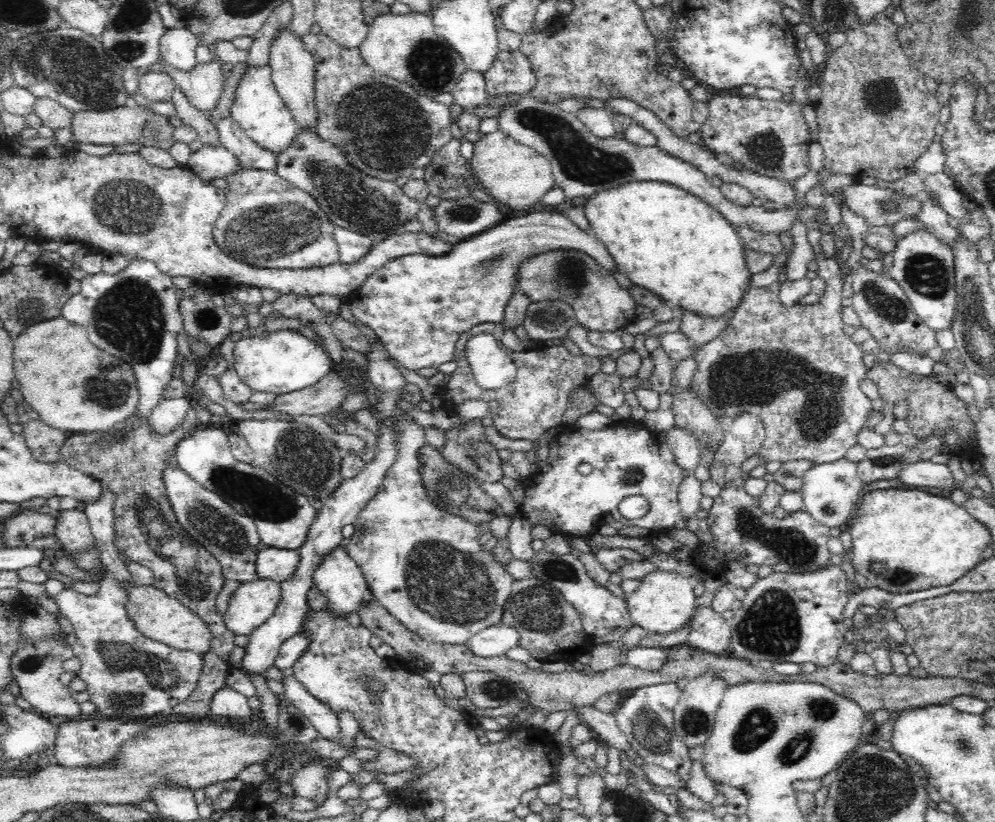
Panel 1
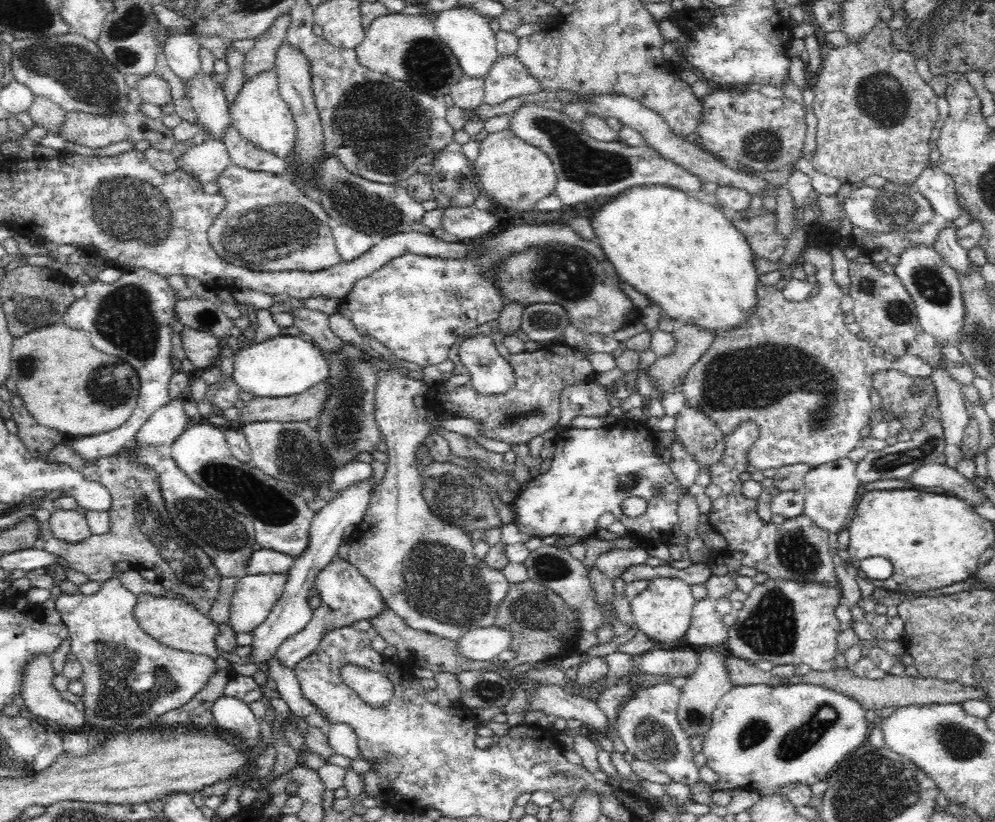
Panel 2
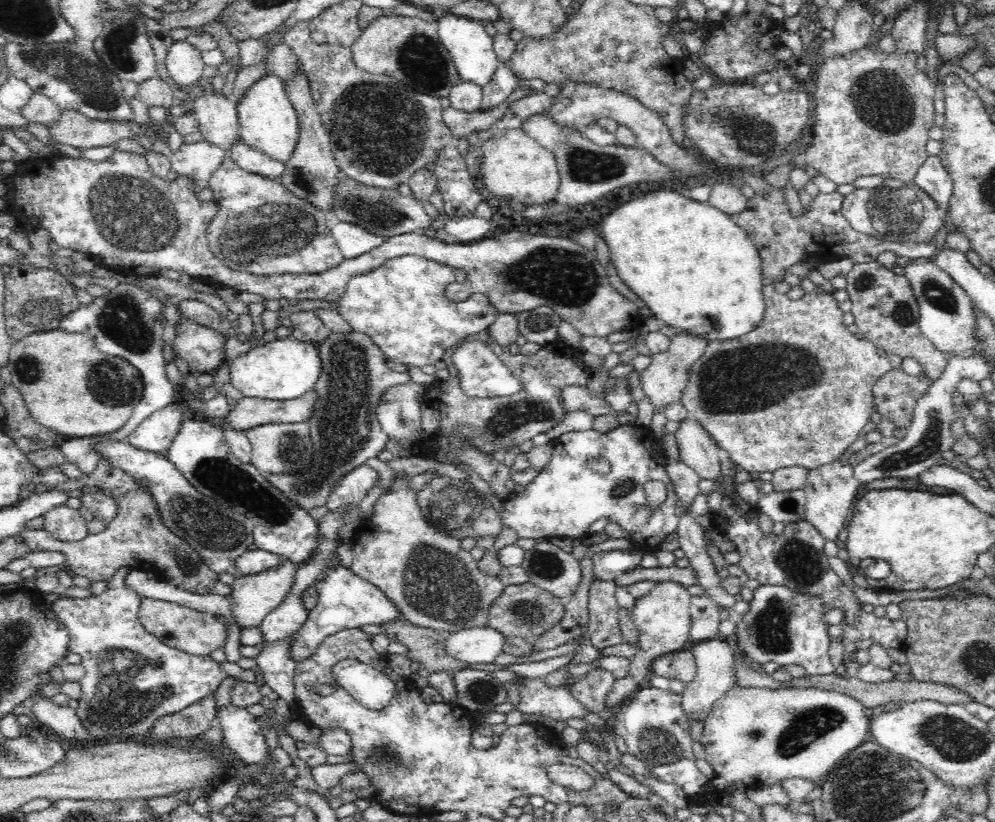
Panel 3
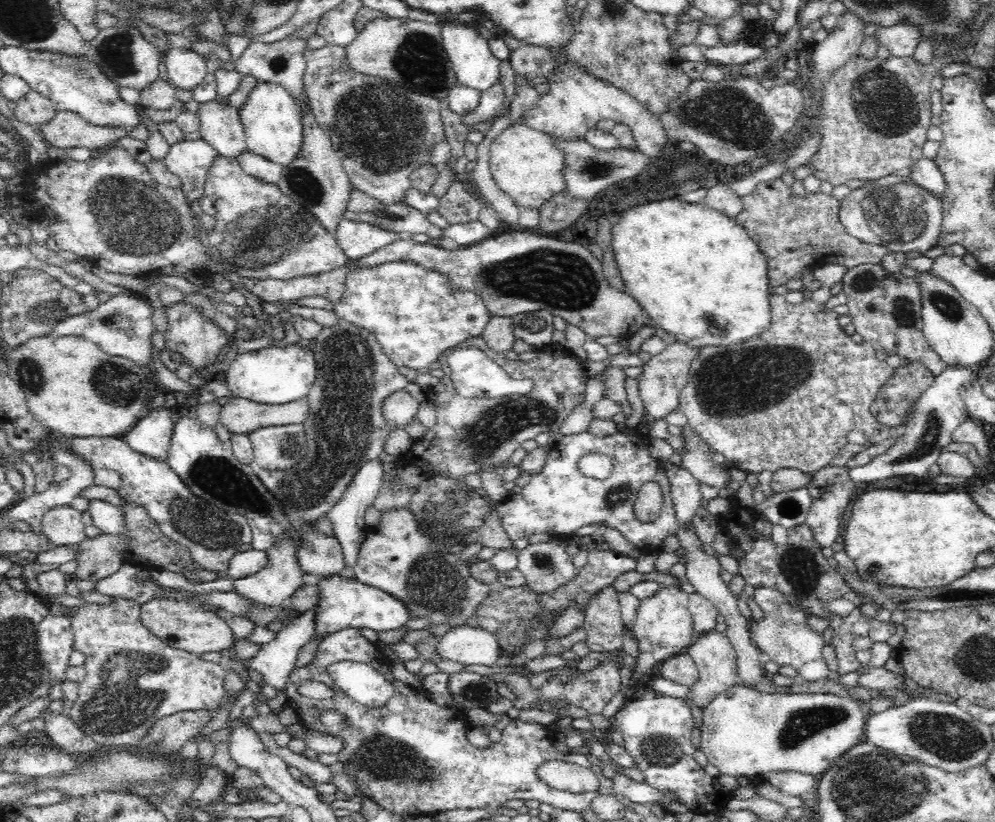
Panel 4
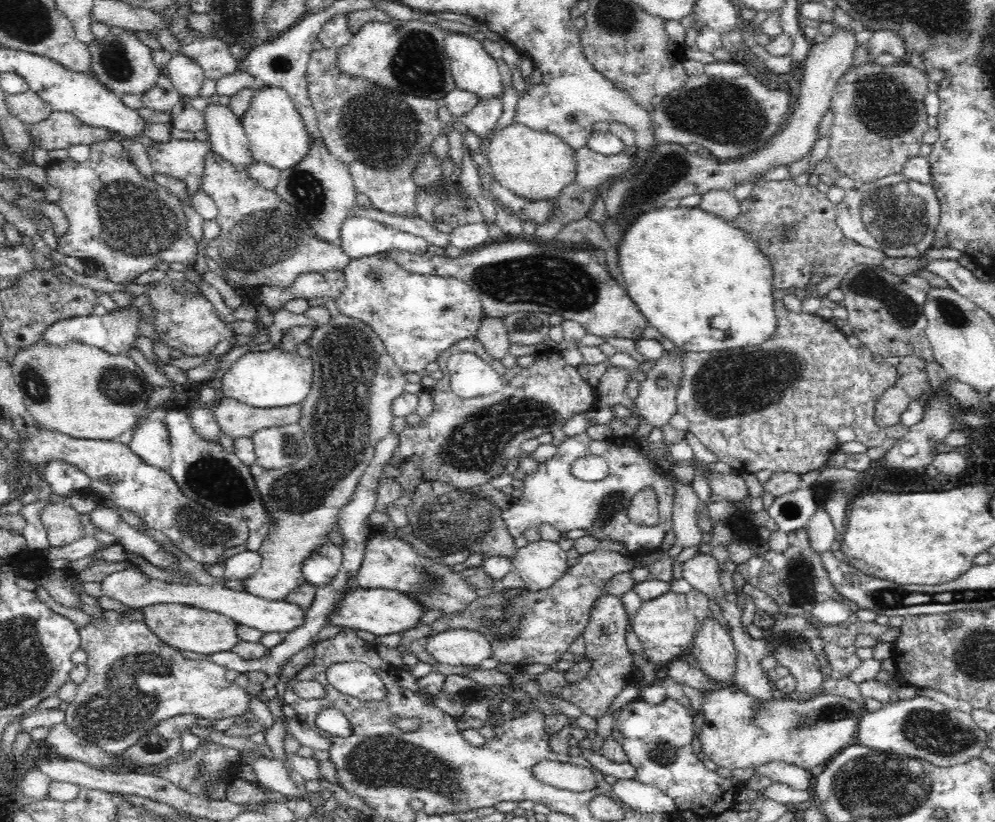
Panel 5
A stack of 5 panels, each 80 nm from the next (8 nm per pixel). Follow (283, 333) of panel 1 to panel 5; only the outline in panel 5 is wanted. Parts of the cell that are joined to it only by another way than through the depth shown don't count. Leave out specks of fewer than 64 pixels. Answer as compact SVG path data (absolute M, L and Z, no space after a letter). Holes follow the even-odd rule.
M278 347L269 351L248 351L224 373L219 397L258 409L278 409L301 404L311 390L313 379L314 363L297 351L284 351Z

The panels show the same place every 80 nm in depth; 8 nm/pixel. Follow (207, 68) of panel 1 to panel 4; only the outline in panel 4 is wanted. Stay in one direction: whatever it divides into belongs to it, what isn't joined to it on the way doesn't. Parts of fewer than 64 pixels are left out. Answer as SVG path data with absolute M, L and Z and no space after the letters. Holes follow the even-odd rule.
M219 98L200 103L196 111L200 119L201 138L211 144L218 154L237 158L247 148L239 110Z

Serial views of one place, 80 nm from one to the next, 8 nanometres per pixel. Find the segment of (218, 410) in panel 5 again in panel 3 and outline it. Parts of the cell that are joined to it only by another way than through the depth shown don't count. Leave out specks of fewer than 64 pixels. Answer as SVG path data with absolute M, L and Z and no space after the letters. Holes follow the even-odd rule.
M314 389L290 401L263 401L260 398L244 397L238 402L232 402L230 412L224 418L225 427L247 431L265 424L307 422L315 409L315 403Z

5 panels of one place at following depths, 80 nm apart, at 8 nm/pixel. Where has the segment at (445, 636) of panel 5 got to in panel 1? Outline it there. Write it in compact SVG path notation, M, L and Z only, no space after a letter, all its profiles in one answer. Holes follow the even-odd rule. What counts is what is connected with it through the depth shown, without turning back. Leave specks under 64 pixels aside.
M500 621L494 626L479 630L465 643L476 656L492 658L505 655L508 650L518 646L518 631Z

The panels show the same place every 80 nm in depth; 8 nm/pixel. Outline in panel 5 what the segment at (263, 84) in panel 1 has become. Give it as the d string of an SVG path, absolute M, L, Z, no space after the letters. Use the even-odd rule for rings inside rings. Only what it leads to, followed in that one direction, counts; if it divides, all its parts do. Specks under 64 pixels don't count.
M267 85L256 90L241 123L246 131L253 157L262 164L285 171L292 169L309 154L310 135L306 123L283 88Z

